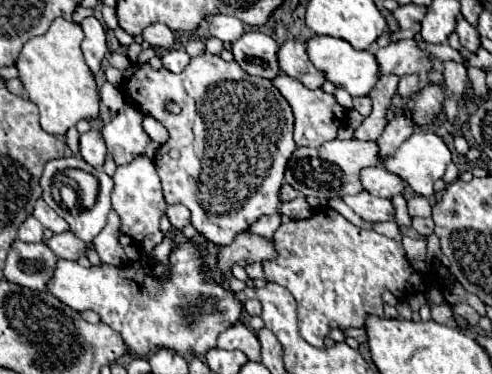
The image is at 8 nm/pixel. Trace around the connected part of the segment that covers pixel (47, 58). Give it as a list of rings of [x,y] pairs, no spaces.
[[[55,19],[45,35],[33,37],[25,43],[17,61],[19,79],[29,99],[41,111],[41,127],[51,135],[65,135],[67,129],[77,125],[77,121],[91,121],[99,115],[99,93],[95,77],[83,59],[81,41],[83,31],[79,25]]]

